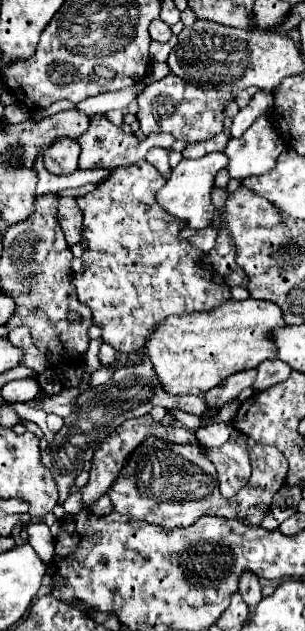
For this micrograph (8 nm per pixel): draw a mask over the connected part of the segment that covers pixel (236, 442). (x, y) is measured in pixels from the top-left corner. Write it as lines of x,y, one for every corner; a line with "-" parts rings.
233,432
231,438
219,448
201,448
217,468
219,488
225,498
235,496
251,476
247,438
241,432

